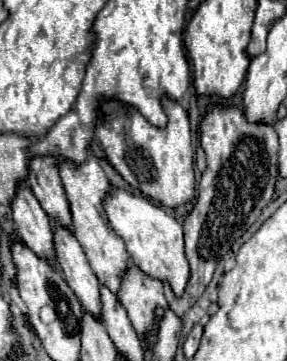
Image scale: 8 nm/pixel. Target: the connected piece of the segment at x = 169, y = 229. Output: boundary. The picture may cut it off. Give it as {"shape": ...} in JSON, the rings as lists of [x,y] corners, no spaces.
{"shape":[[[112,189],[108,193],[104,199],[104,209],[112,229],[124,239],[134,265],[152,279],[170,283],[174,295],[182,295],[186,283],[190,281],[190,263],[186,263],[182,225],[146,197],[136,197],[122,189]]]}

